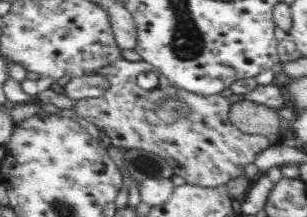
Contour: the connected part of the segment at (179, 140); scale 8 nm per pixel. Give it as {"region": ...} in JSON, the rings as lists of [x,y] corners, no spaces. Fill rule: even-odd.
{"region":[[[118,59],[101,66],[97,73],[108,81],[104,94],[95,99],[78,100],[70,110],[104,132],[110,145],[121,150],[139,149],[160,156],[172,168],[172,174],[182,178],[185,184],[204,188],[225,185],[230,179],[240,177],[244,166],[254,163],[258,152],[279,141],[276,135],[264,137],[242,133],[227,118],[228,109],[239,100],[251,100],[270,109],[288,105],[288,95],[283,88],[271,83],[256,85],[253,90],[240,95],[203,97],[174,86],[144,61]],[[140,72],[155,73],[157,85],[149,90],[138,87],[135,78]]]}

